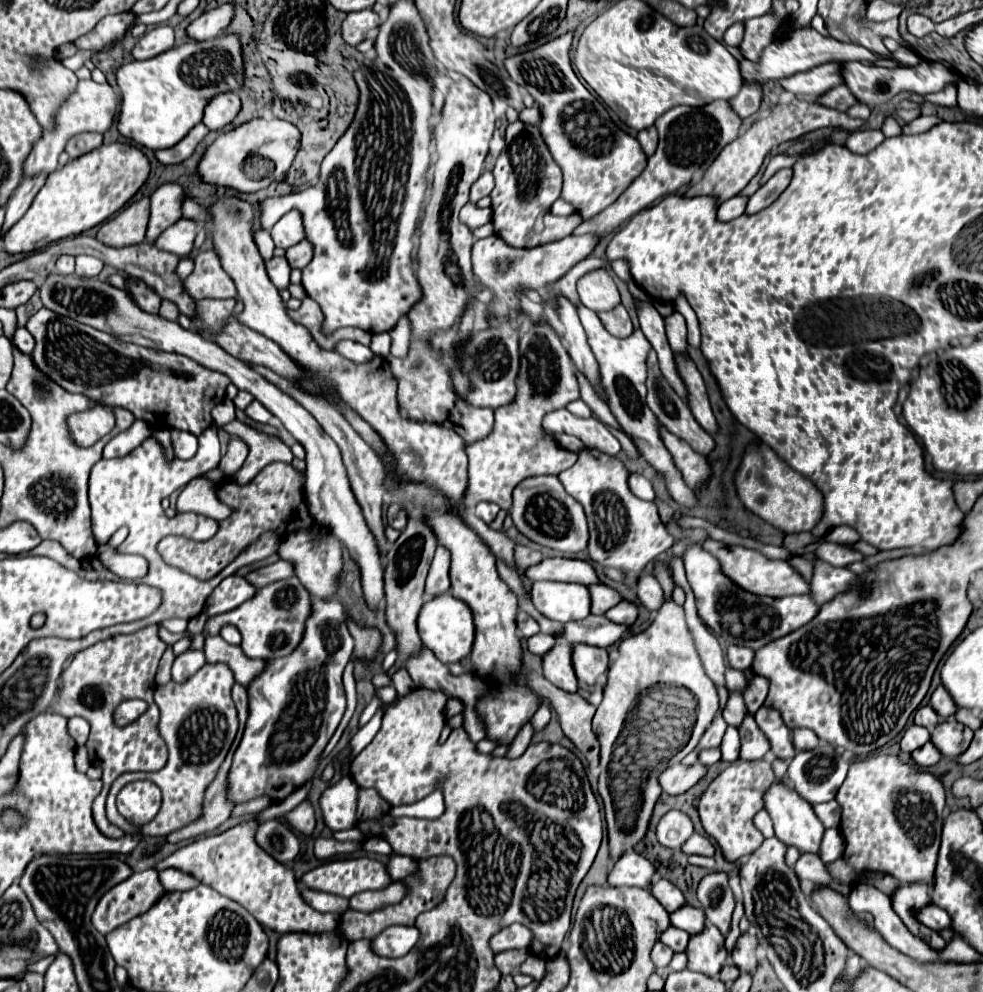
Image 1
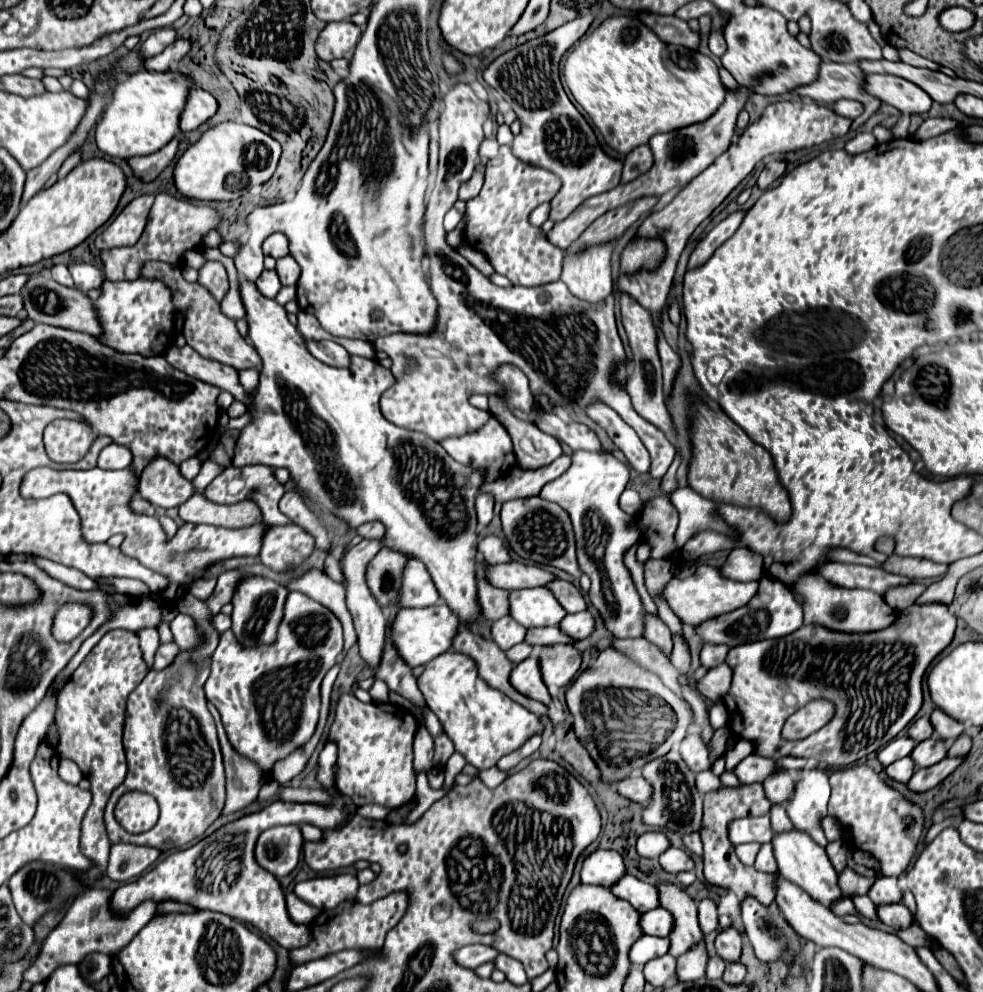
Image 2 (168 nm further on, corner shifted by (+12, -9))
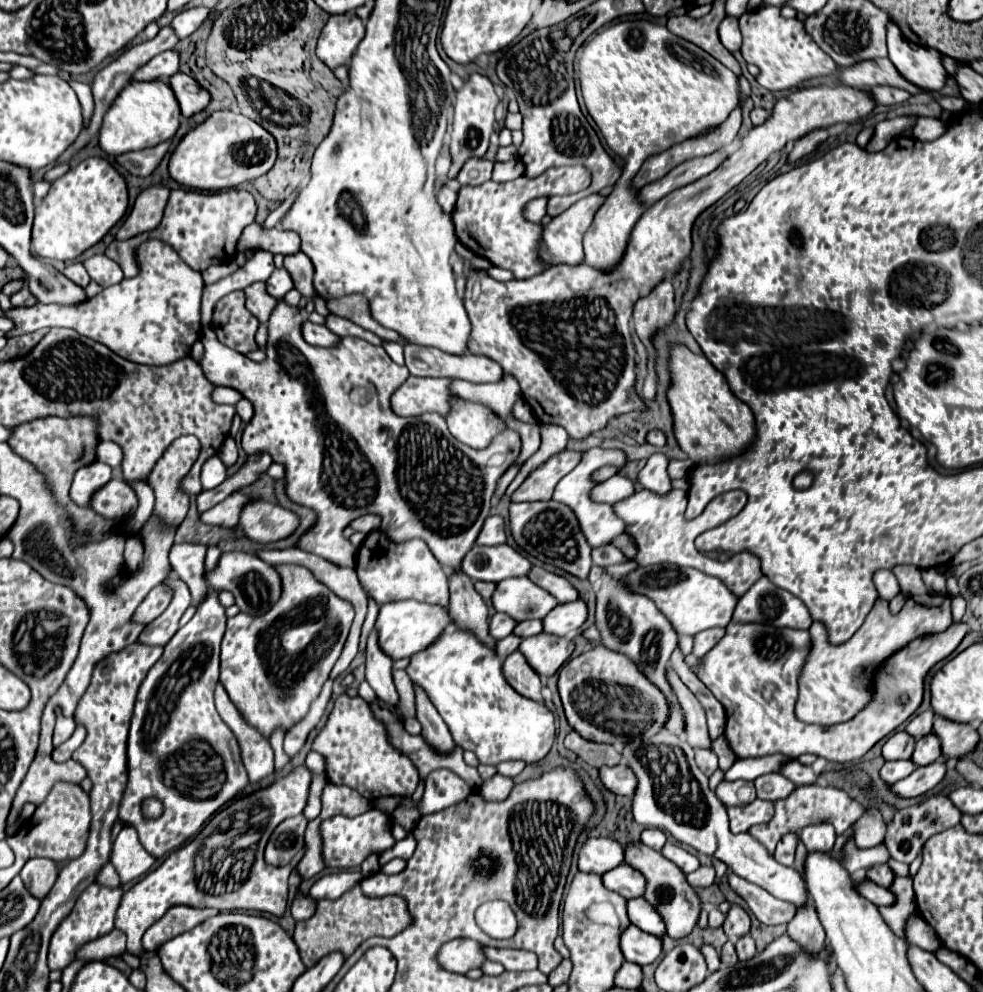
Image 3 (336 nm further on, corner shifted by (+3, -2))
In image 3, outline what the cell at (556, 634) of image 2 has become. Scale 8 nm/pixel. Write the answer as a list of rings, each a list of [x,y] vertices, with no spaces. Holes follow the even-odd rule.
[[[521,621],[515,625],[513,629],[513,635],[517,637],[531,637],[531,635],[537,635],[541,633],[541,621]]]

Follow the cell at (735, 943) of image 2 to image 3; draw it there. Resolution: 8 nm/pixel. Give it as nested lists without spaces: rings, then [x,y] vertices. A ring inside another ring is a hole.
[[[731,905],[729,913],[725,917],[725,923],[723,923],[723,929],[725,929],[727,937],[731,941],[737,941],[737,937],[741,937],[749,931],[749,925],[751,925],[751,921],[749,921],[747,911],[739,905]]]

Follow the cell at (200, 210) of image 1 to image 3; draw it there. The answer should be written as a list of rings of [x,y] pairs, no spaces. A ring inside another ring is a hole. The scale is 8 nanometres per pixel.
[[[253,223],[243,231],[243,237],[239,239],[237,251],[269,251],[269,253],[281,253],[281,255],[293,255],[299,251],[299,235],[293,231],[285,231],[281,227],[265,229],[260,224]]]

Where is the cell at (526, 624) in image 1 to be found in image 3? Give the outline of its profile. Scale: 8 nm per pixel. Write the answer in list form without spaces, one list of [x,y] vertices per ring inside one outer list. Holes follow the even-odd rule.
[[[495,613],[491,619],[489,619],[489,635],[493,639],[499,639],[499,637],[507,637],[511,635],[511,629],[517,621],[511,621],[511,617],[507,617],[505,613]]]

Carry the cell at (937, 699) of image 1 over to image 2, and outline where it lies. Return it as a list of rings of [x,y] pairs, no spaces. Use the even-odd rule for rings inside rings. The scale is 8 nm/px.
[[[938,708],[932,710],[930,722],[932,722],[936,734],[938,734],[942,740],[954,740],[954,738],[956,738],[958,734],[962,734],[962,730],[964,730],[962,722],[950,718],[946,712],[942,712],[942,710],[938,710]]]

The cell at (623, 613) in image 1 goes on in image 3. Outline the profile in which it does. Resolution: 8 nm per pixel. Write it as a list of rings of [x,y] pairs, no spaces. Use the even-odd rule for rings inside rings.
[[[581,599],[557,603],[555,609],[551,609],[551,613],[543,617],[543,631],[557,637],[569,637],[579,631],[585,619],[587,619],[587,605]]]

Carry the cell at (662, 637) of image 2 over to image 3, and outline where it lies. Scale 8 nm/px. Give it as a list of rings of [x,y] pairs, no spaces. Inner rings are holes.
[[[669,667],[667,677],[671,681],[671,687],[675,689],[675,695],[679,697],[679,705],[683,705],[683,713],[687,713],[687,729],[685,729],[687,743],[697,749],[711,749],[711,737],[707,733],[707,719],[705,719],[705,711],[703,711],[701,703],[681,683],[681,679],[677,677],[677,673],[671,667]]]

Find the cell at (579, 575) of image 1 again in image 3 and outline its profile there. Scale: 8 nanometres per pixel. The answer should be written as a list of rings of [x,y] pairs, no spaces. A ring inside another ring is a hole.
[[[503,543],[503,545],[491,545],[491,547],[475,545],[463,557],[461,567],[463,567],[463,573],[467,573],[475,581],[499,583],[507,577],[527,575],[527,569],[531,569],[531,563],[513,547]]]

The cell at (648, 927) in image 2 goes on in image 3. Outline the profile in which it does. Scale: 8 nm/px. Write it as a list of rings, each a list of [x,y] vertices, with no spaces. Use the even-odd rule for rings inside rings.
[[[635,897],[635,899],[627,901],[627,917],[629,917],[631,925],[639,927],[645,933],[651,933],[651,935],[663,935],[665,933],[663,919],[641,897]]]

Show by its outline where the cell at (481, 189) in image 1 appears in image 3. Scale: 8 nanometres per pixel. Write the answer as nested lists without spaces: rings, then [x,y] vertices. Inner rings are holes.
[[[469,159],[463,169],[457,173],[457,181],[461,185],[481,185],[491,179],[493,161],[487,159]]]

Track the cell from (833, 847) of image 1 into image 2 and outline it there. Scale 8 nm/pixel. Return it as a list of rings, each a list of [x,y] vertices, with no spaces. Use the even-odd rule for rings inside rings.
[[[802,768],[800,780],[796,780],[794,792],[786,804],[786,814],[792,820],[794,828],[808,832],[818,844],[826,847],[828,840],[824,838],[820,818],[826,816],[826,806],[830,798],[828,774],[818,768]]]

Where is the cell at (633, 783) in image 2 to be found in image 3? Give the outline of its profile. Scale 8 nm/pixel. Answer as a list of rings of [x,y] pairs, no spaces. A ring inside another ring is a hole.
[[[603,765],[599,769],[599,779],[603,787],[615,795],[633,795],[635,793],[635,775],[627,765]]]

